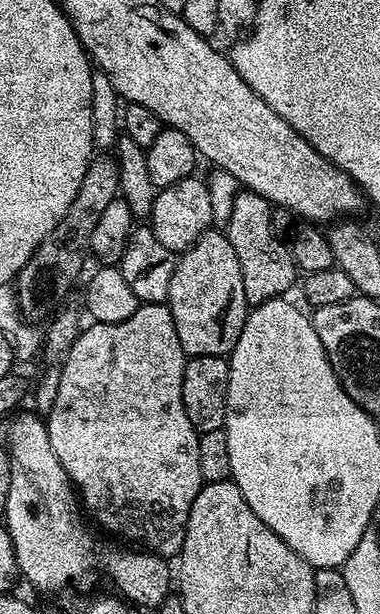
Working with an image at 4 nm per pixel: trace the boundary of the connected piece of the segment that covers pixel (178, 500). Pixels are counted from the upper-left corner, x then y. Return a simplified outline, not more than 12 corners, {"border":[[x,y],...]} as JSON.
{"border":[[169,305],[94,322],[48,440],[81,505],[167,560],[204,485]]}

